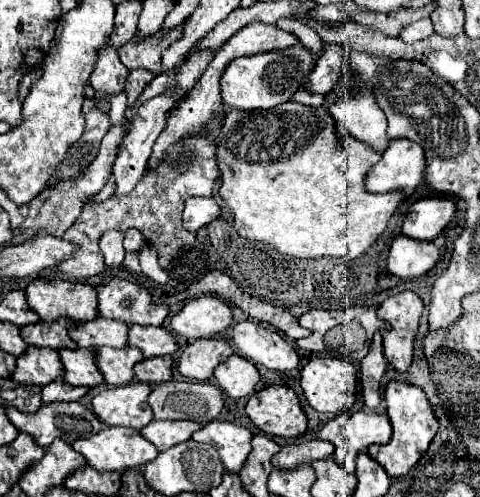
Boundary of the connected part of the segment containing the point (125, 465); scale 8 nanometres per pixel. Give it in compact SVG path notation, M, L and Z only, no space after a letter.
M108 427L102 429L100 433L88 437L88 439L78 439L72 443L72 447L82 453L88 461L88 465L92 465L98 471L126 471L126 469L136 469L146 465L148 461L156 459L158 449L146 441L138 431L130 429L130 427Z

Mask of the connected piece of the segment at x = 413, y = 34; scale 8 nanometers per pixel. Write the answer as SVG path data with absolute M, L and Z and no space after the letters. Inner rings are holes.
M418 19L410 25L406 25L402 31L400 31L400 39L406 41L406 43L416 43L428 35L432 35L434 29L432 29L432 21L430 19Z

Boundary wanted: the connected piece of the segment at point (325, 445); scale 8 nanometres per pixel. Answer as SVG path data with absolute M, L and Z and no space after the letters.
M320 439L290 443L272 457L272 465L276 469L294 469L302 463L312 463L320 457L330 457L332 453L334 453L334 447L328 441L320 441Z

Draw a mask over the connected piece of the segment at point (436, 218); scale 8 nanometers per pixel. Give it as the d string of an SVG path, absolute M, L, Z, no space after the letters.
M430 195L412 203L404 217L402 233L416 241L434 241L454 217L456 205L444 195Z

